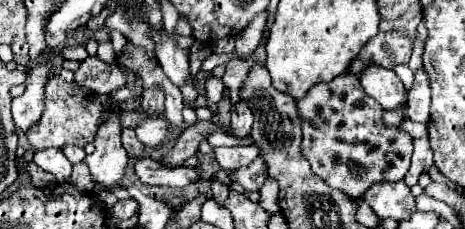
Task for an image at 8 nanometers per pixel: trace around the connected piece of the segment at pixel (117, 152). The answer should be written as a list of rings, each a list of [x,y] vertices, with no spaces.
[[[112,114],[96,132],[96,150],[86,156],[86,166],[94,184],[100,184],[104,190],[124,200],[130,196],[128,190],[122,186],[124,168],[130,158],[120,142],[120,130],[122,126],[118,122],[118,114]]]

